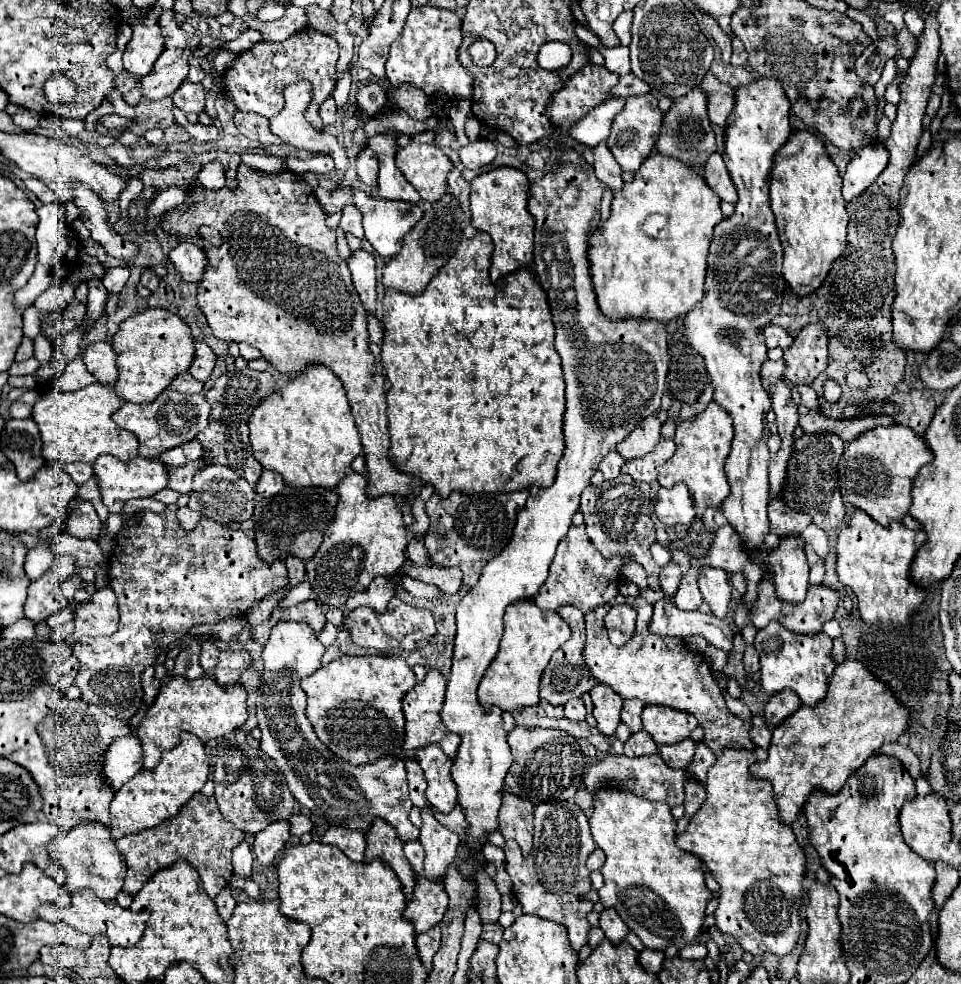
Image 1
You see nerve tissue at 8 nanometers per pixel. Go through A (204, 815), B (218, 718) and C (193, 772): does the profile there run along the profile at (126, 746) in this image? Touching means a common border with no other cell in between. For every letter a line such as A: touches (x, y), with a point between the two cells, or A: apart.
A: apart
B: touches (141, 747)
C: touches (129, 779)

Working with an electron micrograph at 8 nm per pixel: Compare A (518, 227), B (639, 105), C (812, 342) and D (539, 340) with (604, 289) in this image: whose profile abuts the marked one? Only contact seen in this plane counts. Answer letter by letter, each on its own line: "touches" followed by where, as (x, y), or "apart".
A: apart
B: touches (642, 162)
C: apart
D: apart

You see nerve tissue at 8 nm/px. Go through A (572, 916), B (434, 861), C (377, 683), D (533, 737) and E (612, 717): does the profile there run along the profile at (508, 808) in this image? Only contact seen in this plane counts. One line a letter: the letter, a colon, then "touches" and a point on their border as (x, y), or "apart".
A: touches (533, 822)
B: apart
C: apart
D: touches (520, 797)
E: apart

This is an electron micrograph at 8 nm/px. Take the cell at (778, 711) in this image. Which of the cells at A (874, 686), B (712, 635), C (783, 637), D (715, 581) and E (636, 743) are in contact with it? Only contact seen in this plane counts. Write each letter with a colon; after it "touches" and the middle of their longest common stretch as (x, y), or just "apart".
A: touches (787, 717)
B: apart
C: touches (792, 691)
D: apart
E: apart

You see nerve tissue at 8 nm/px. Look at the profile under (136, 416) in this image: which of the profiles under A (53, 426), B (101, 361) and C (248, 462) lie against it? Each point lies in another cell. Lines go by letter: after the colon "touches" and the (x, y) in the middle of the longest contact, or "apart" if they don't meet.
A: touches (125, 429)
B: apart
C: touches (208, 418)

